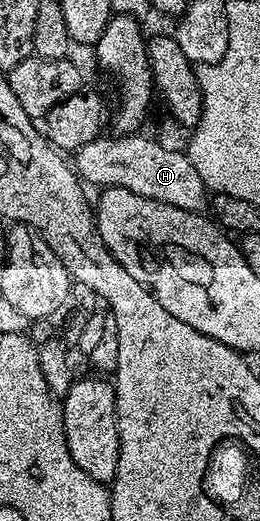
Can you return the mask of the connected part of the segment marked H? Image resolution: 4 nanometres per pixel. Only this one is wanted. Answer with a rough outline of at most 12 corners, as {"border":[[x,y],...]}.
{"border":[[143,132],[97,137],[73,169],[95,188],[129,188],[203,212],[209,191],[182,149]]}

